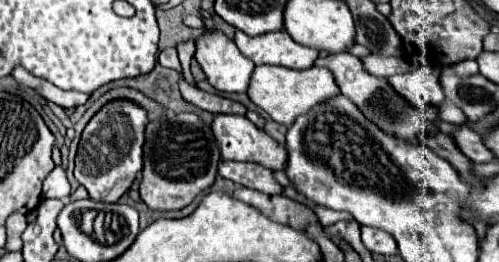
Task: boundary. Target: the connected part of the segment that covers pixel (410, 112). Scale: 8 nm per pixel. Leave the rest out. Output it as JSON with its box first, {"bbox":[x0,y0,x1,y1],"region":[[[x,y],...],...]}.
{"bbox":[316,53,434,141],"region":[[[334,53],[334,55],[328,55],[324,59],[318,59],[316,65],[320,67],[326,67],[332,71],[336,83],[338,83],[338,89],[342,95],[346,95],[348,99],[352,99],[358,109],[370,119],[374,121],[382,131],[394,135],[394,137],[400,137],[400,139],[406,139],[406,141],[412,141],[416,139],[418,131],[432,131],[434,125],[434,111],[428,109],[428,111],[418,111],[414,109],[410,103],[406,103],[400,95],[396,95],[396,91],[392,91],[392,87],[386,83],[386,79],[382,77],[374,77],[370,73],[364,71],[362,67],[362,61],[350,53]]]}

